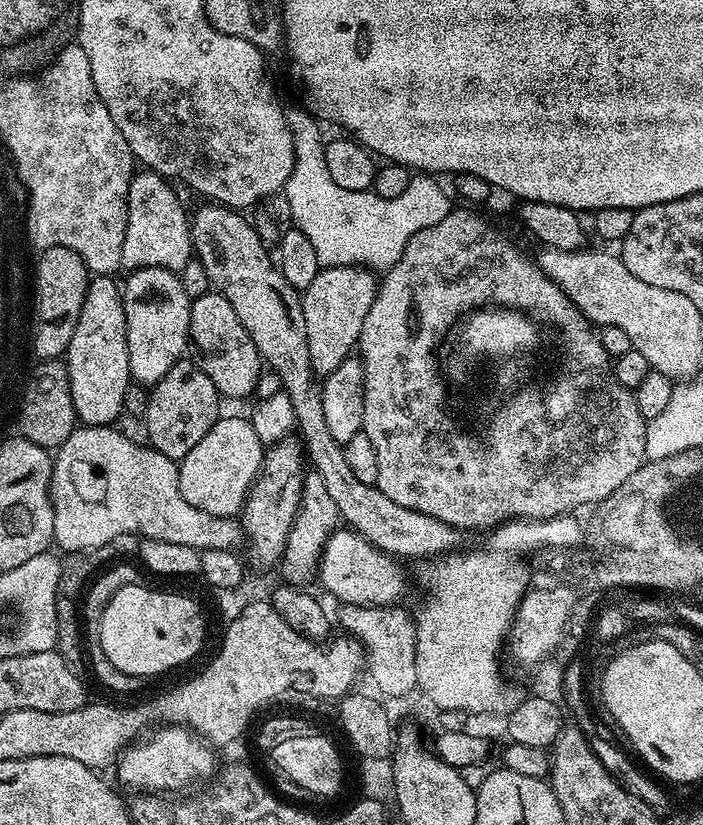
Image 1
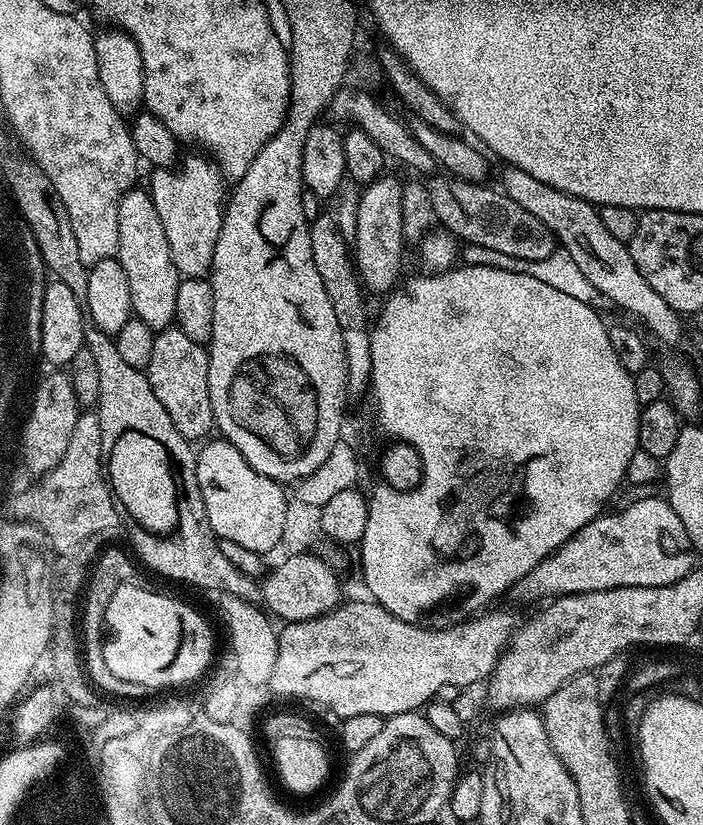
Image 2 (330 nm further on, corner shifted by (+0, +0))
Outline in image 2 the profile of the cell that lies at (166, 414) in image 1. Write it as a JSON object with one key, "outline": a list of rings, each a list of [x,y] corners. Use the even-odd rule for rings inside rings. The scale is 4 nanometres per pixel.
{"outline":[[[175,326],[159,329],[153,340],[154,350],[151,351],[146,375],[154,390],[154,398],[162,402],[162,410],[170,414],[170,422],[174,422],[178,434],[182,434],[189,442],[203,441],[209,435],[207,432],[214,428],[208,381],[208,349],[194,342],[194,338],[182,334],[182,330]]]}

